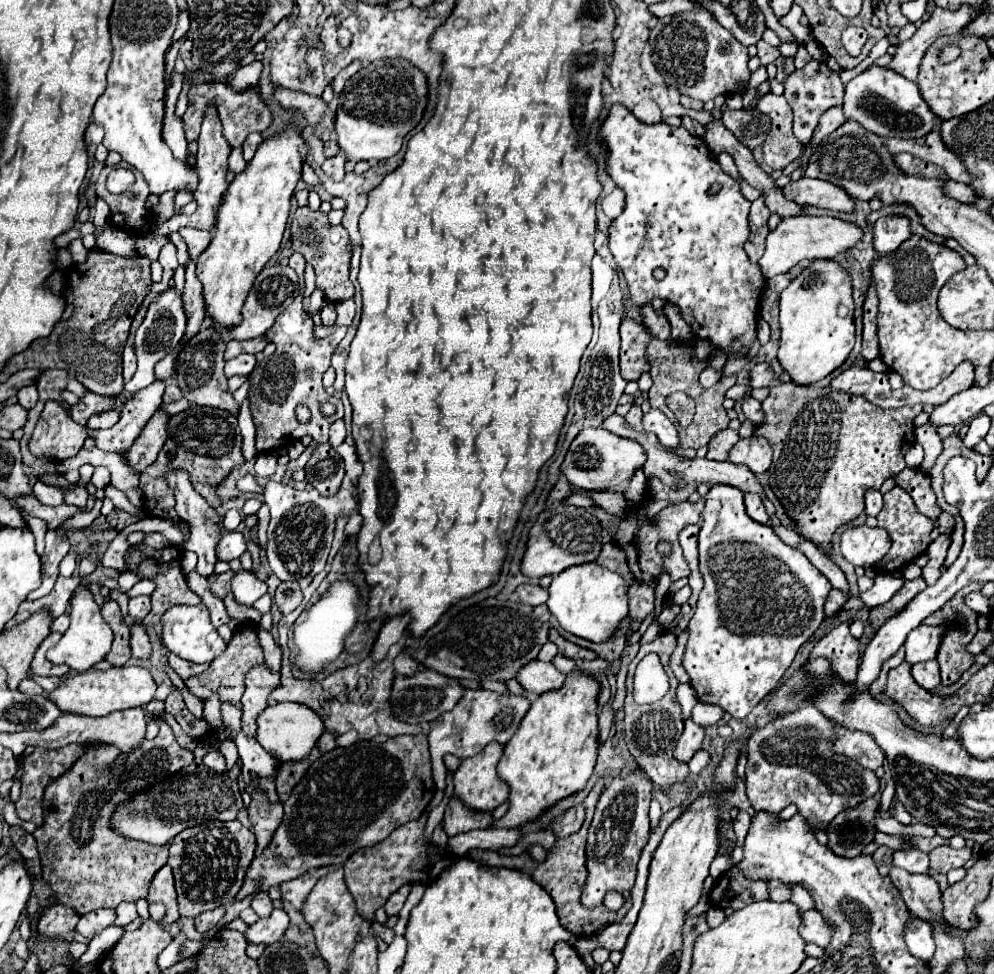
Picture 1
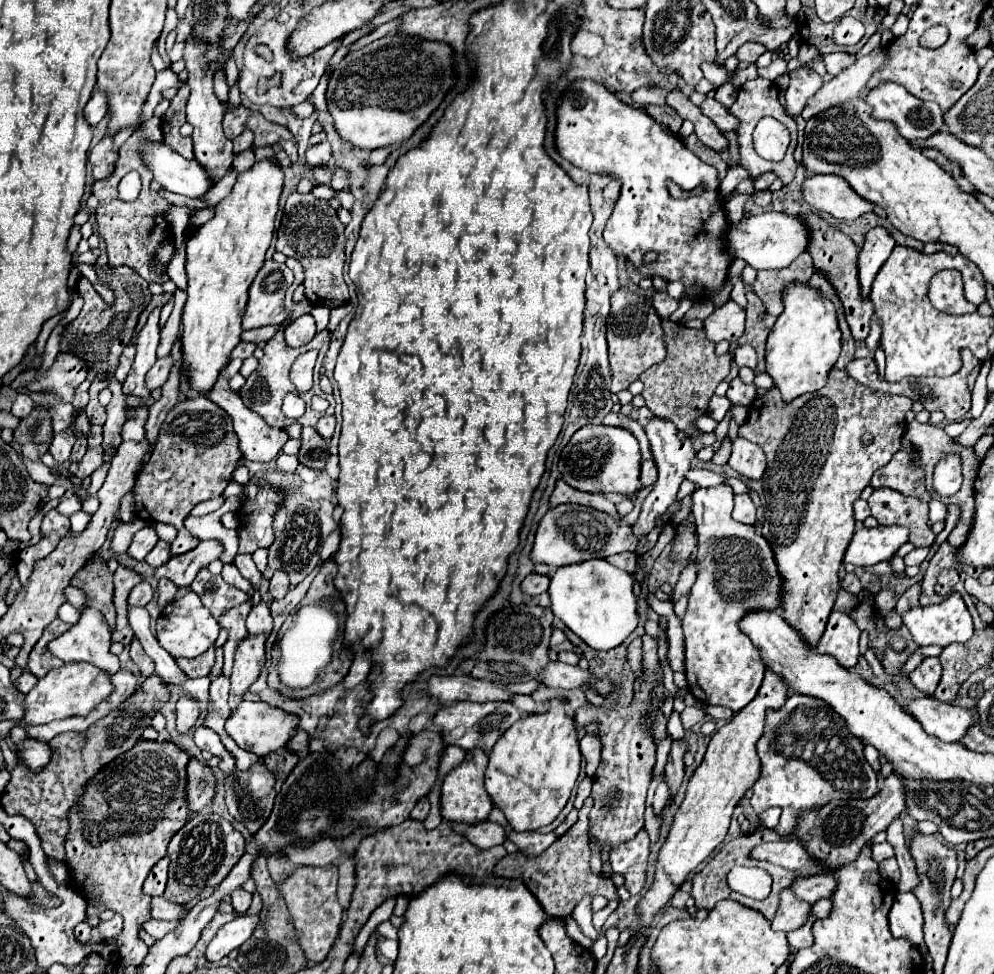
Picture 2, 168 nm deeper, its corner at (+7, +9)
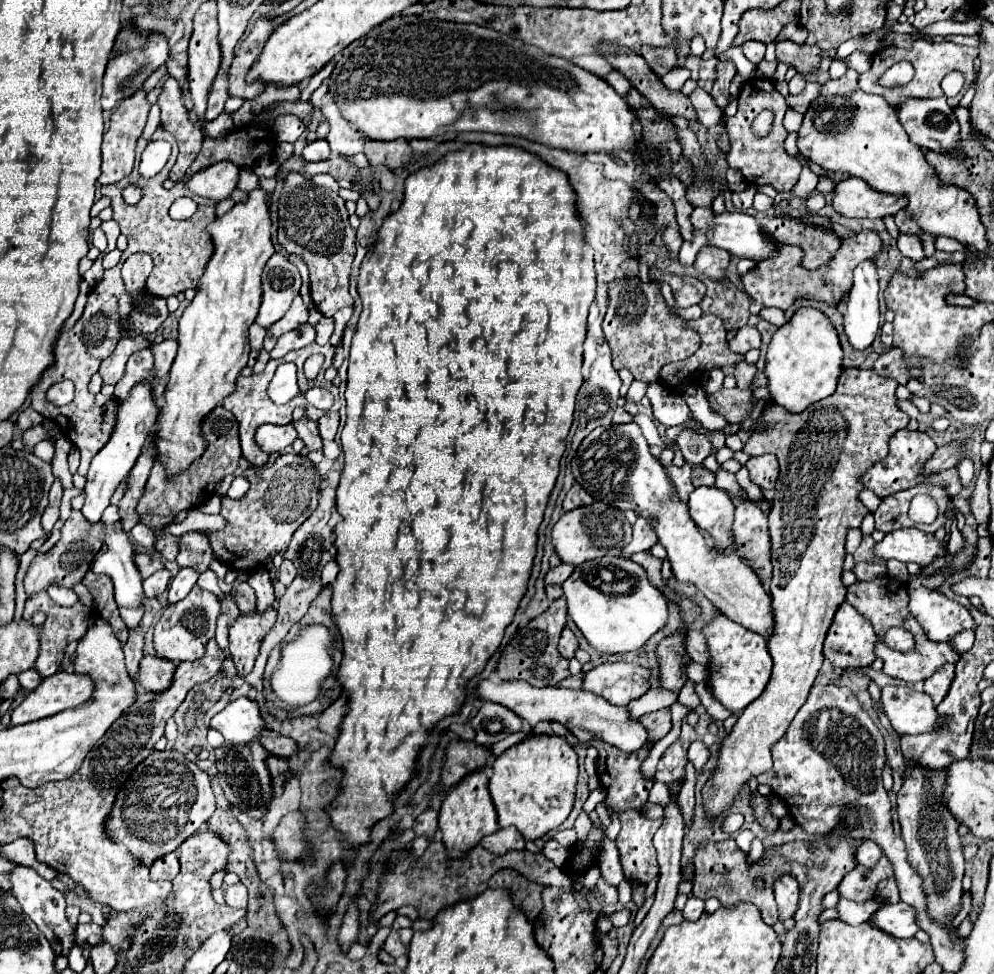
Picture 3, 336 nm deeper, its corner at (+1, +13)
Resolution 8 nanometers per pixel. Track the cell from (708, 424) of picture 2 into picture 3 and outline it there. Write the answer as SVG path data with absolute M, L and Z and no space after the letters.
M653 381L647 385L647 397L653 405L653 415L663 425L683 425L685 421L697 421L683 397L669 393L661 383Z

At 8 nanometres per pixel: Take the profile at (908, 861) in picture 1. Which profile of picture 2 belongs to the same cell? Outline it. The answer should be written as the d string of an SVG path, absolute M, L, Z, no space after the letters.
M885 841L885 843L873 843L871 845L871 857L877 861L877 863L881 863L883 859L887 859L887 857L893 857L893 847Z

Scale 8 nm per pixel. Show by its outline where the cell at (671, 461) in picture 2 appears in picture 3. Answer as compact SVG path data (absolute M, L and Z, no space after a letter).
M637 517L635 525L633 525L633 541L627 547L623 547L621 555L629 557L629 555L633 555L637 551L647 551L655 543L657 543L657 533L653 529L653 523L649 519L645 519L645 517Z

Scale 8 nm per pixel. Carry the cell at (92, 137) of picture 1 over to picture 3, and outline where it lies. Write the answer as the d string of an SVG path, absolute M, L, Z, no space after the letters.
M153 33L141 51L127 51L123 55L113 57L107 63L107 71L103 77L103 97L101 105L105 111L113 109L119 101L133 95L139 87L143 87L145 79L167 61L169 47L167 39L159 33Z

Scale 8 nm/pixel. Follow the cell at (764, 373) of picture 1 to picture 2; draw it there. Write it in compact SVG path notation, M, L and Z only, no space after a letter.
M739 345L737 349L735 349L735 363L739 365L739 367L743 367L743 365L747 365L747 367L751 367L751 369L755 369L755 365L757 365L757 355L755 355L755 349L751 347L751 345Z

